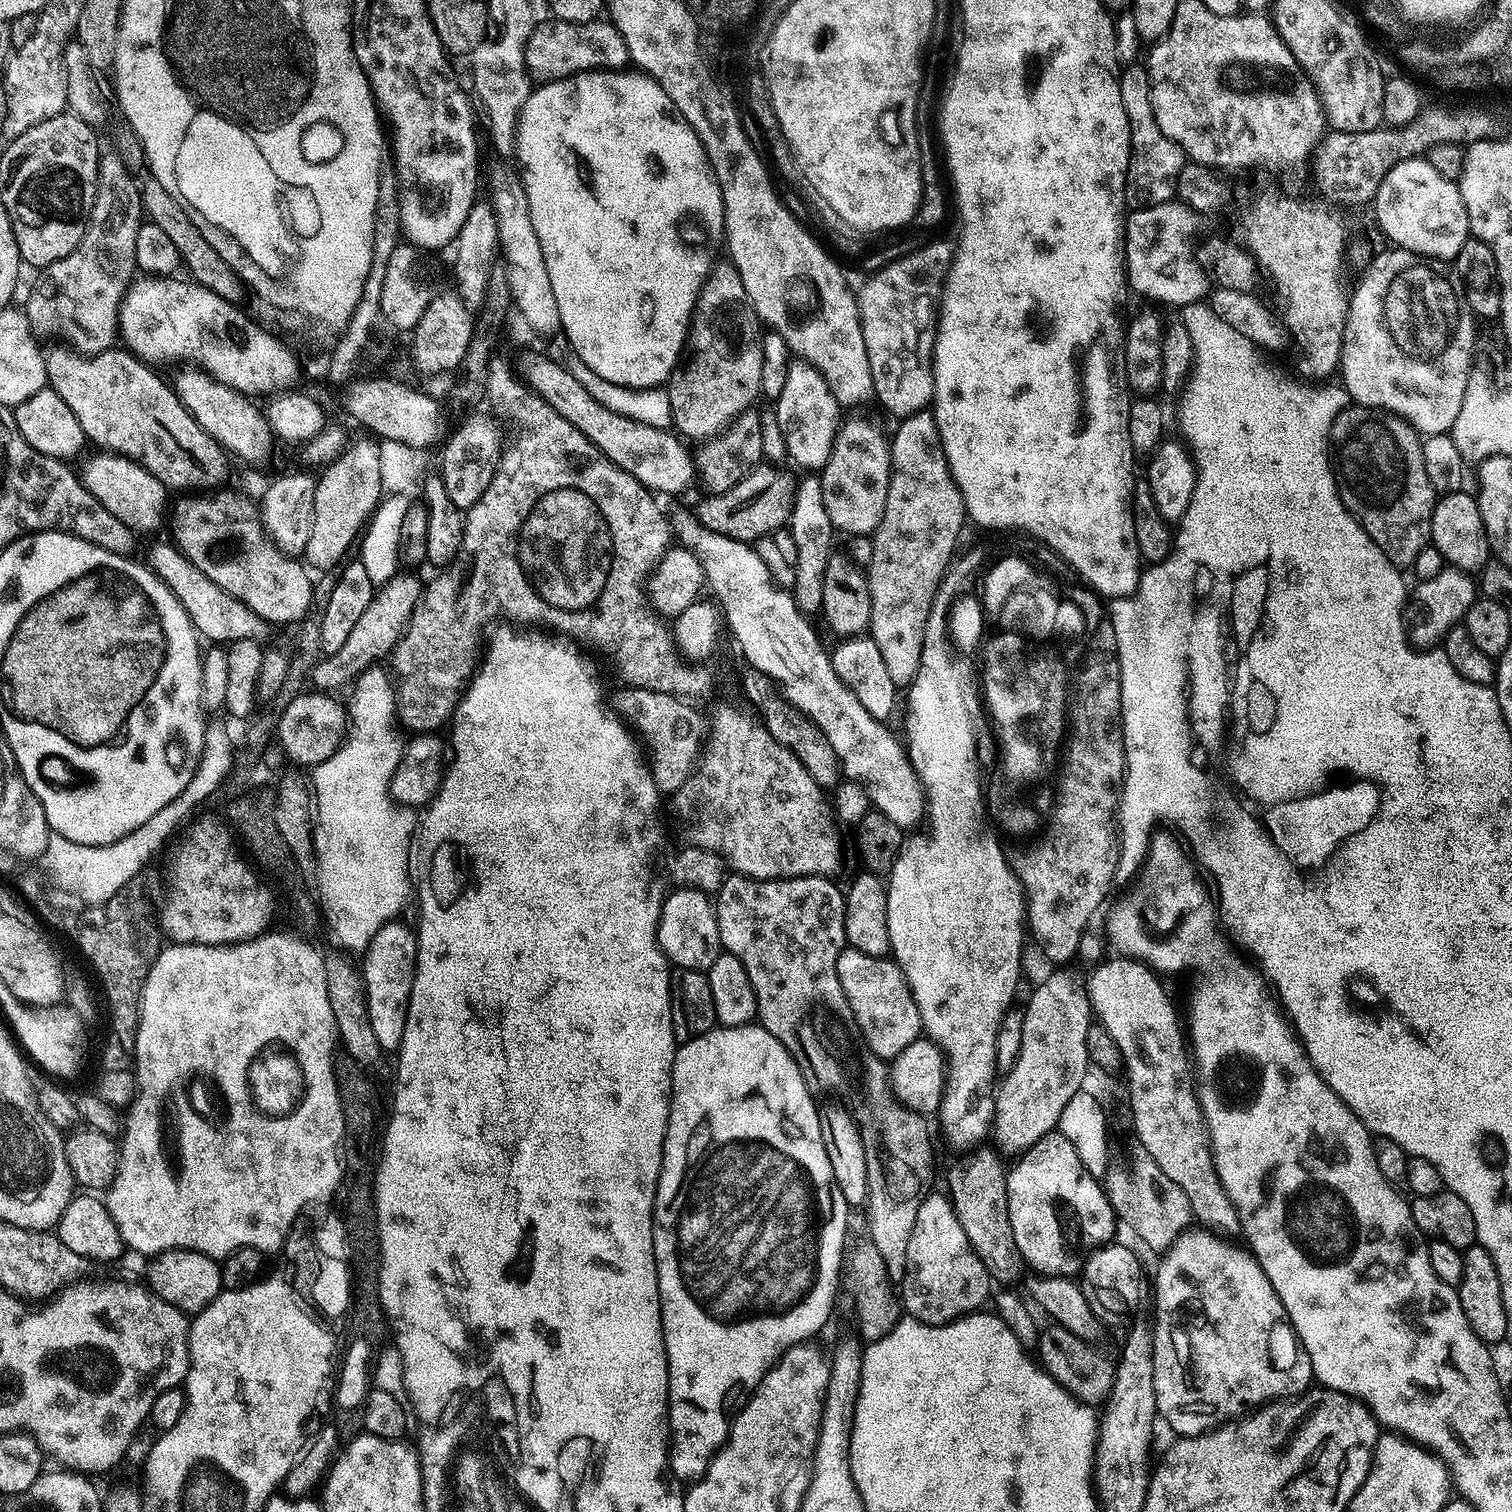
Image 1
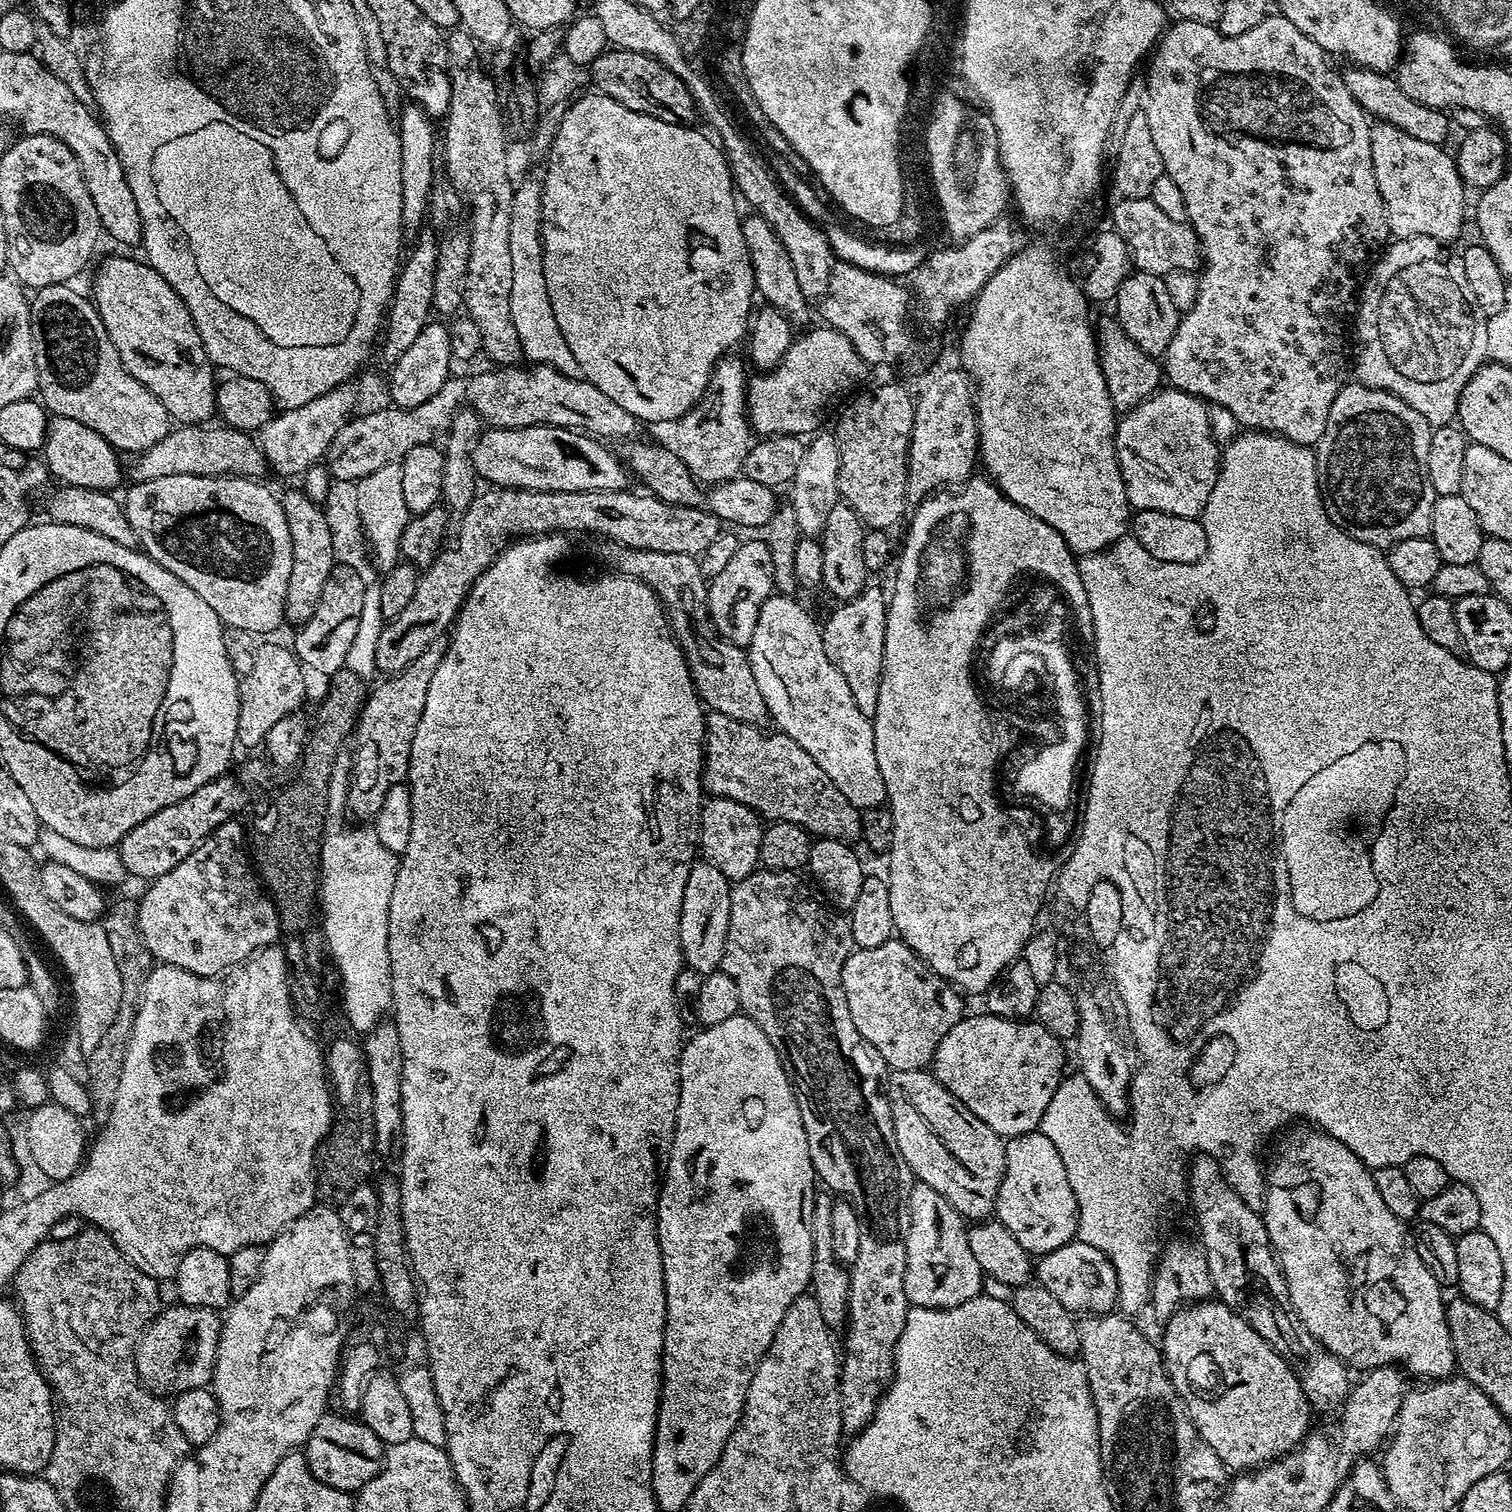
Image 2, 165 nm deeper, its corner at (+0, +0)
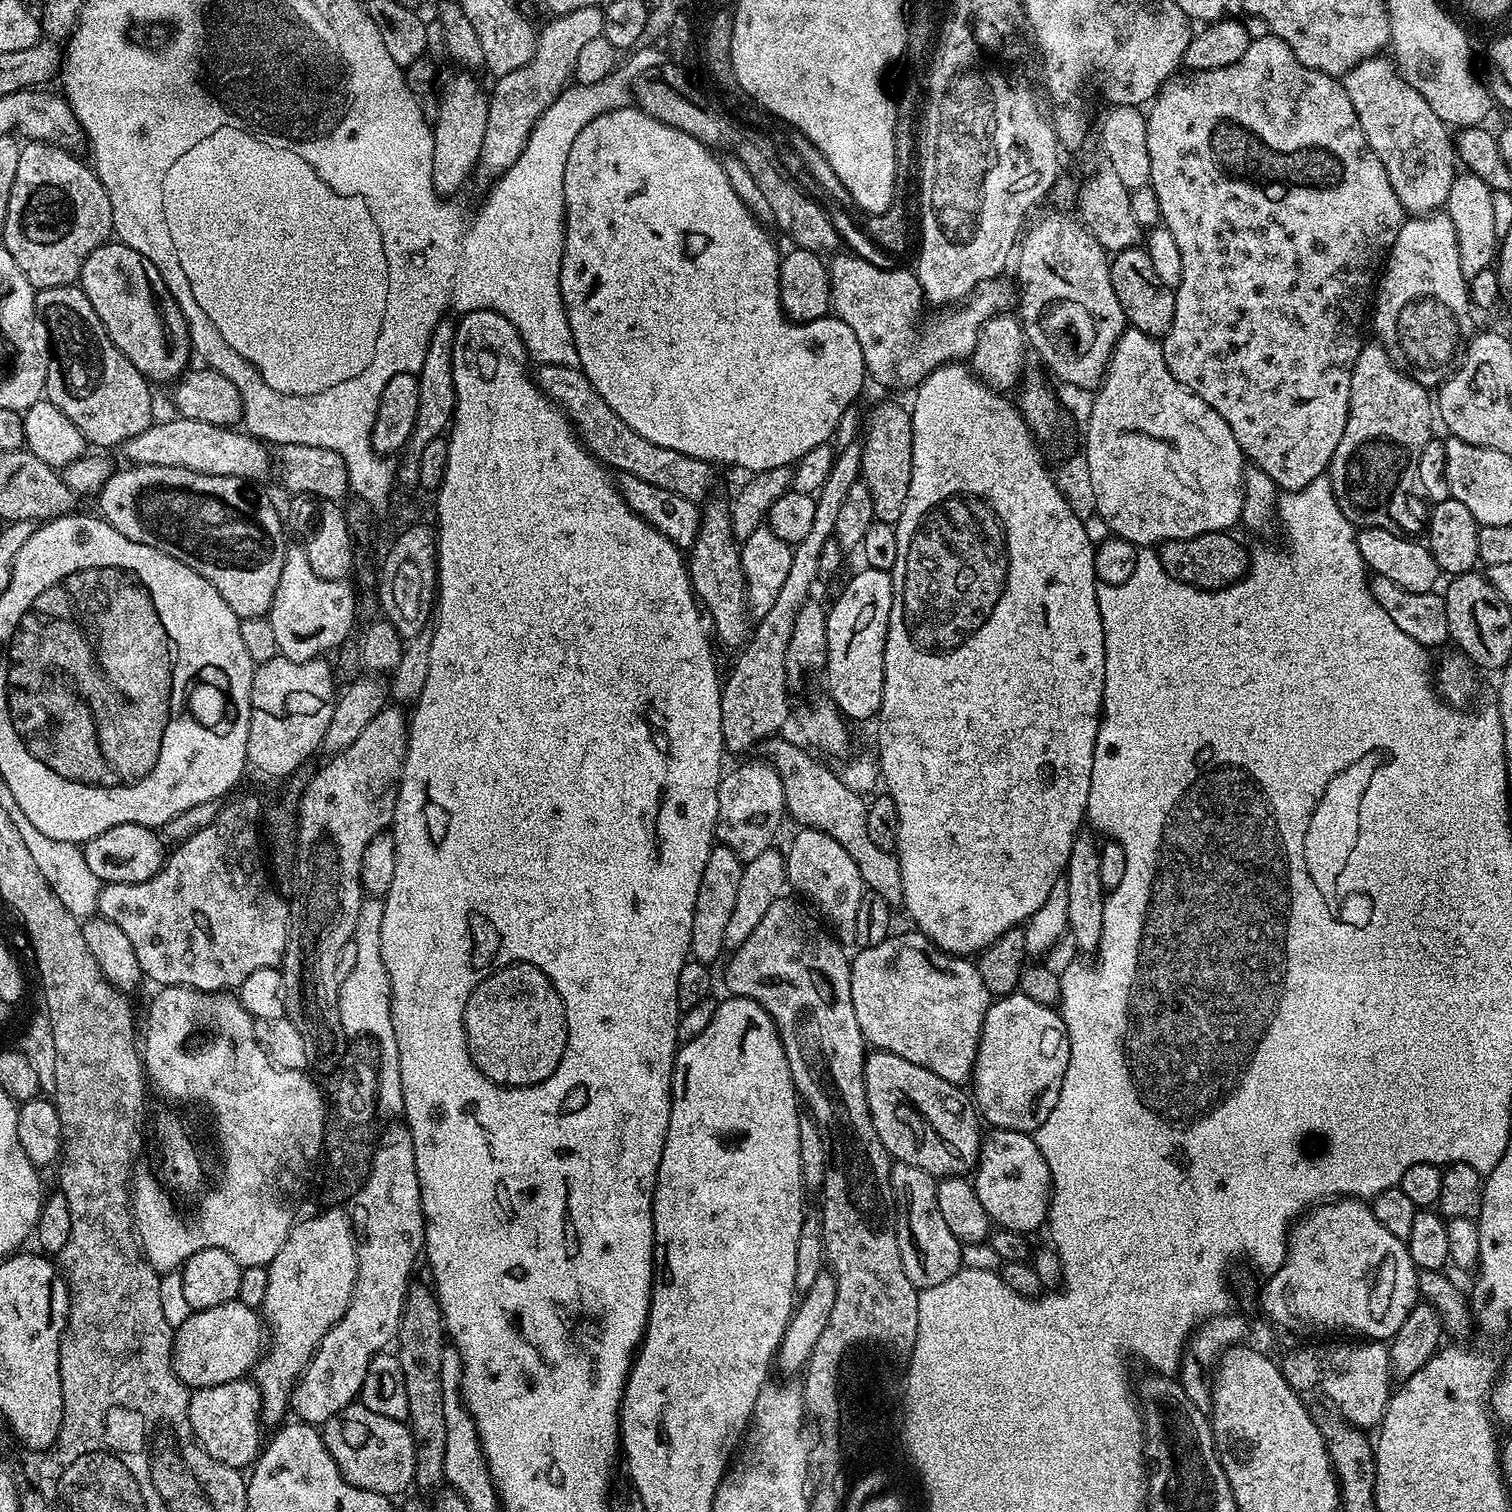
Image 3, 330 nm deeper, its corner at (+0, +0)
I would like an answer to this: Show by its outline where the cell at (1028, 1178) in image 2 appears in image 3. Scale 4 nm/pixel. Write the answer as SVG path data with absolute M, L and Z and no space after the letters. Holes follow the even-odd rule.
M998 1128L989 1133L983 1137L980 1158L974 1169L976 1194L1001 1229L1031 1234L1039 1224L1047 1221L1052 1199L1052 1175L1046 1158L1029 1133L1009 1128Z

